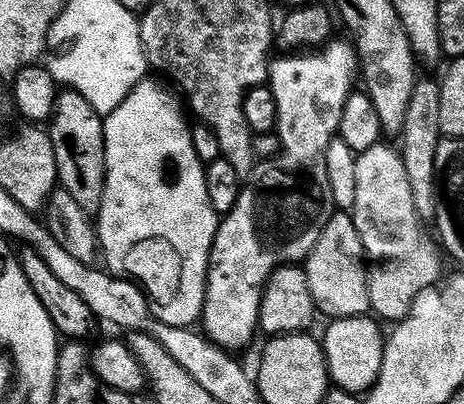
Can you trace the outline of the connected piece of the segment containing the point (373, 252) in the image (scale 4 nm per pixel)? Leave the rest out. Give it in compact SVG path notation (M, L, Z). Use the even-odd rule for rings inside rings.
M386 142L369 146L369 150L356 155L355 169L357 191L353 194L353 207L349 214L357 226L357 234L361 234L363 254L369 261L369 308L376 317L384 316L390 322L398 322L407 315L420 290L430 288L440 279L444 257L436 241L432 237L431 241L423 233L425 224L414 209L405 162L398 147L390 148Z

